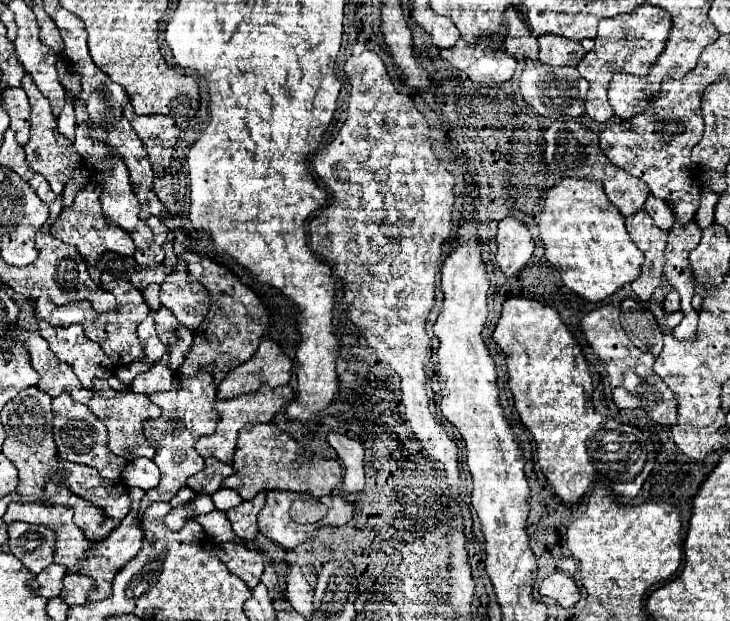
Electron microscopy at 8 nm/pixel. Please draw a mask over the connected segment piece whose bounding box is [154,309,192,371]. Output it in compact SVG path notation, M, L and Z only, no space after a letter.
M168 309L154 311L154 325L160 341L166 345L170 353L168 367L176 371L192 347L192 331L182 327Z

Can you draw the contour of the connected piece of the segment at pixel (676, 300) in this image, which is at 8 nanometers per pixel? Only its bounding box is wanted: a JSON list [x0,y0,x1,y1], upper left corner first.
[664,289,680,315]

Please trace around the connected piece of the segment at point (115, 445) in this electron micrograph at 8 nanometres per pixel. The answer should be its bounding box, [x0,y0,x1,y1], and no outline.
[88,381,160,461]

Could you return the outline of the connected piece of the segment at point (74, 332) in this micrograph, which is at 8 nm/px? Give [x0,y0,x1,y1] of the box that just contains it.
[34,315,114,389]

